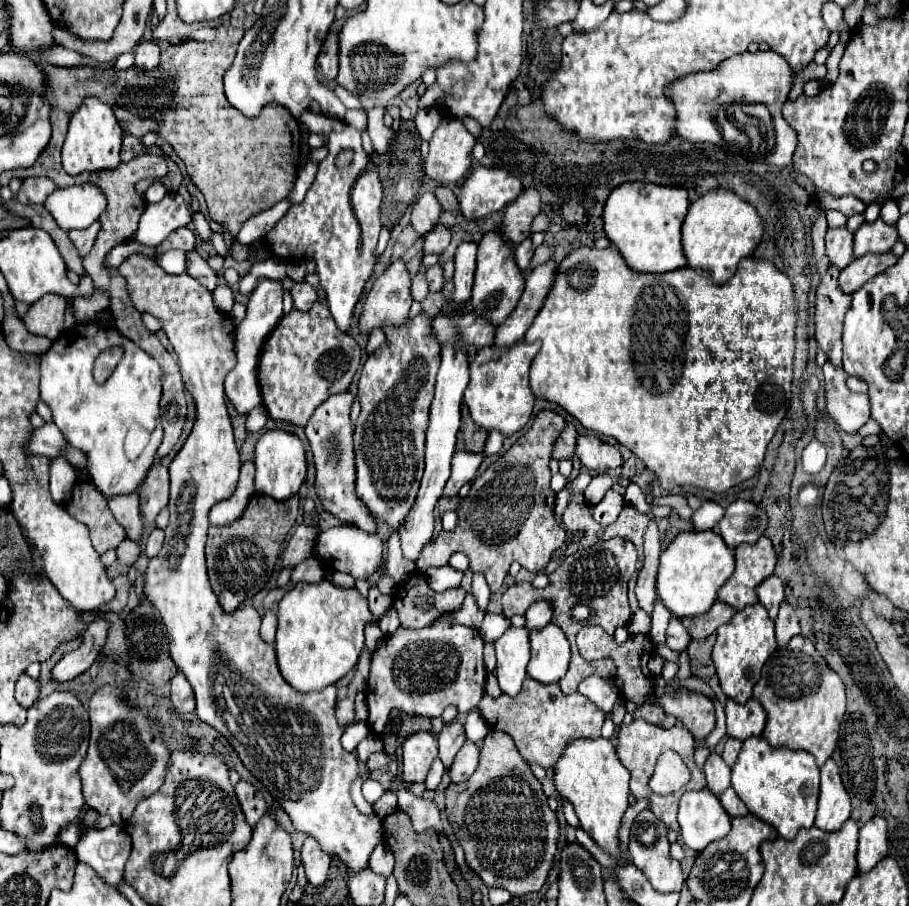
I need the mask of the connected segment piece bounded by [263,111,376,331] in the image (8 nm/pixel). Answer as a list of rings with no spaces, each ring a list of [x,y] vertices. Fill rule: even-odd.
[[[305,111],[299,123],[303,123],[309,129],[309,133],[319,133],[323,137],[325,147],[329,149],[327,159],[329,157],[333,159],[321,161],[321,167],[317,169],[315,181],[309,187],[303,203],[289,207],[289,211],[279,219],[279,223],[269,231],[269,235],[263,237],[263,245],[269,247],[269,251],[273,253],[273,257],[277,257],[277,261],[297,263],[309,259],[315,263],[315,271],[319,275],[319,287],[325,291],[331,315],[337,327],[345,331],[349,327],[353,309],[365,289],[365,283],[371,279],[376,265],[361,261],[361,251],[359,251],[361,227],[351,207],[351,187],[357,175],[365,171],[365,163],[369,163],[371,157],[363,150],[361,133],[341,119],[333,119],[323,113]],[[343,149],[351,149],[354,152],[353,163],[347,169],[337,171],[333,161],[336,160],[337,151]]]

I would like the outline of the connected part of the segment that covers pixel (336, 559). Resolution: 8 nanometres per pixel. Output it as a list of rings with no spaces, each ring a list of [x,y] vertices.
[[[353,525],[331,527],[331,529],[319,533],[319,537],[315,541],[315,555],[337,571],[349,573],[355,579],[367,579],[377,567],[383,565],[383,537],[369,535]]]

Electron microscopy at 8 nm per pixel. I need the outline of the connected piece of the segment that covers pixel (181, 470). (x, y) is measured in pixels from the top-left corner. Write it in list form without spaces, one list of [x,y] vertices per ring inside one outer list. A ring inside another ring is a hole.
[[[133,253],[119,265],[119,273],[123,279],[127,279],[127,291],[133,307],[137,311],[147,311],[161,321],[161,327],[179,357],[185,389],[191,393],[195,401],[193,429],[169,465],[171,519],[169,525],[165,527],[165,543],[161,553],[149,561],[143,593],[159,609],[165,629],[169,631],[169,641],[175,643],[175,649],[171,649],[171,659],[179,667],[179,671],[185,673],[187,681],[195,691],[197,717],[203,723],[217,729],[231,743],[243,765],[267,787],[267,791],[279,801],[279,805],[291,817],[295,831],[313,837],[325,853],[337,855],[347,865],[347,869],[359,871],[367,865],[369,855],[373,853],[377,843],[383,841],[381,827],[383,819],[379,815],[363,815],[351,799],[349,789],[353,781],[361,775],[361,767],[357,757],[345,751],[339,741],[343,729],[335,719],[337,687],[329,685],[321,693],[297,693],[289,683],[285,683],[277,669],[273,645],[263,643],[259,637],[261,615],[257,613],[257,609],[241,607],[233,613],[225,613],[207,577],[205,567],[205,535],[209,527],[207,513],[215,503],[225,501],[233,495],[241,467],[223,389],[223,381],[235,367],[237,359],[233,321],[231,331],[227,331],[229,315],[221,313],[213,305],[211,291],[207,291],[201,283],[197,283],[189,275],[165,273],[153,257]]]

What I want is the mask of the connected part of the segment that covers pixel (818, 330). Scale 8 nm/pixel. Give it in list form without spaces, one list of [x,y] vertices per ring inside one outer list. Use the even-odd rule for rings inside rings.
[[[829,267],[821,277],[815,297],[815,341],[827,355],[827,361],[841,367],[841,329],[843,317],[851,307],[851,297],[837,285],[837,267]]]

